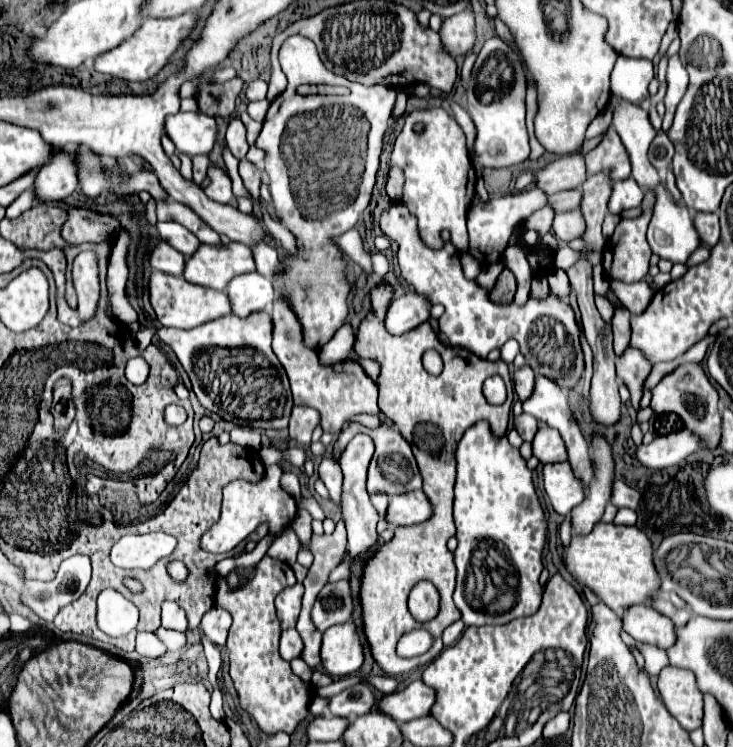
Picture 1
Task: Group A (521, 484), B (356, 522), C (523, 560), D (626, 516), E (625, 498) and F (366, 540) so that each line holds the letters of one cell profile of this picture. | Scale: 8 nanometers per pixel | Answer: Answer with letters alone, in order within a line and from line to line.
A C
B F
D
E

